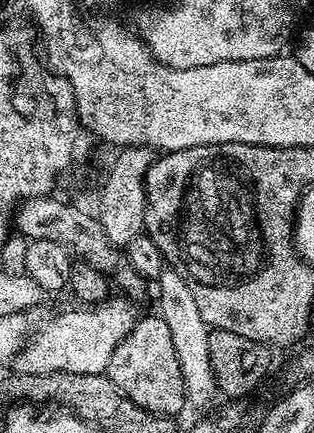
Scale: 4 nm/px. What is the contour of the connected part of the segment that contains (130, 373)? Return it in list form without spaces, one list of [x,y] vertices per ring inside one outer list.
[[[153,317],[153,319],[138,318],[134,327],[130,329],[130,332],[123,337],[121,343],[111,353],[107,374],[109,380],[128,399],[135,401],[135,405],[139,405],[155,415],[173,417],[176,416],[176,411],[181,411],[185,407],[187,392],[183,381],[183,373],[179,369],[179,357],[175,353],[175,341],[171,339],[171,329],[167,329],[167,325],[159,317]]]

